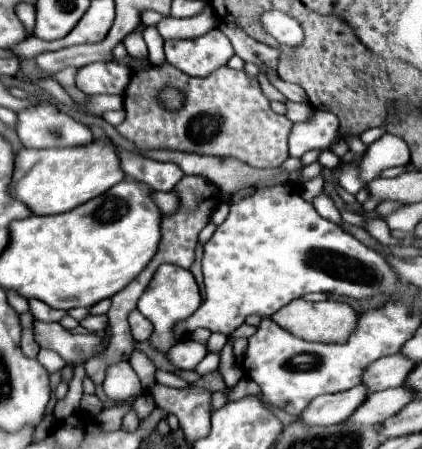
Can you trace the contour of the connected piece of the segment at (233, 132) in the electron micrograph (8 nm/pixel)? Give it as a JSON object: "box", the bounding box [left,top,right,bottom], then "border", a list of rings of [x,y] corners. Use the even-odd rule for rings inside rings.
{"box":[117,58,293,168],"border":[[[143,58],[147,64],[139,70],[133,70],[131,82],[127,84],[123,92],[123,106],[127,112],[127,118],[121,126],[117,126],[119,134],[137,144],[141,150],[149,148],[169,148],[169,150],[179,150],[179,152],[195,152],[195,154],[207,154],[207,156],[233,156],[247,166],[251,164],[261,164],[259,168],[279,168],[287,158],[287,138],[293,128],[293,122],[287,116],[279,116],[271,110],[269,98],[261,92],[261,84],[257,78],[251,78],[245,74],[245,70],[233,70],[229,66],[223,66],[215,70],[215,74],[209,74],[205,78],[193,78],[183,74],[181,70],[175,70],[169,62],[163,62],[161,66],[151,64],[147,58]],[[165,86],[173,86],[181,90],[187,100],[185,106],[177,112],[169,112],[159,106],[157,94]]]}

